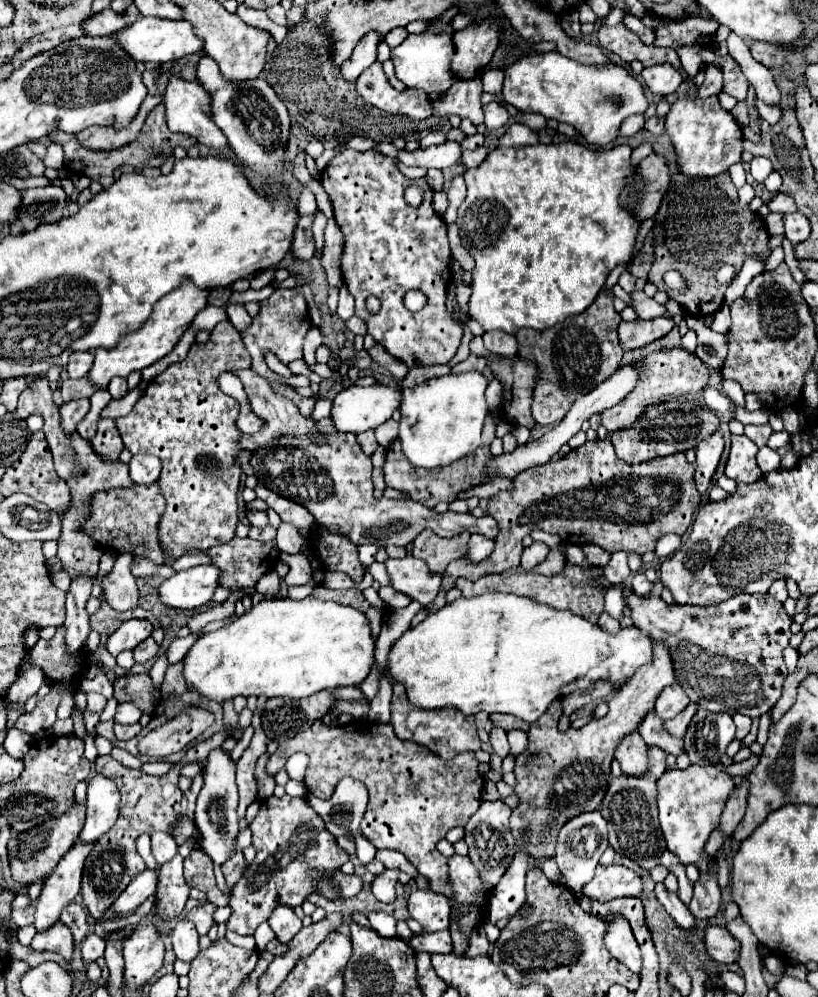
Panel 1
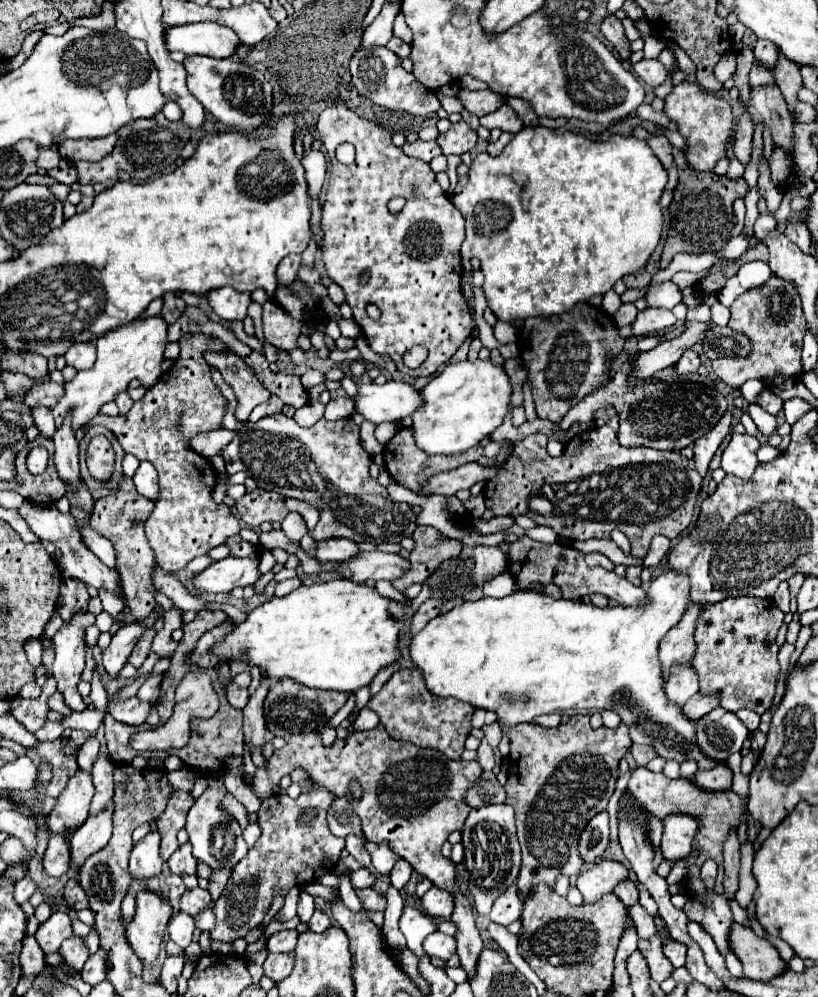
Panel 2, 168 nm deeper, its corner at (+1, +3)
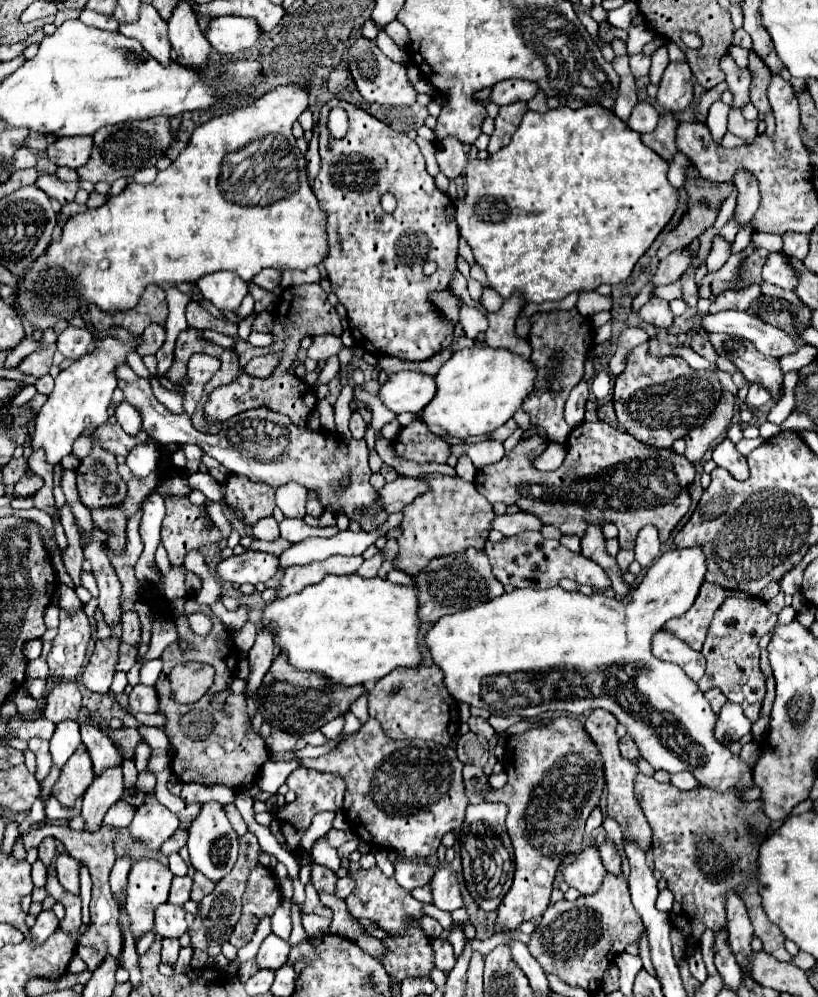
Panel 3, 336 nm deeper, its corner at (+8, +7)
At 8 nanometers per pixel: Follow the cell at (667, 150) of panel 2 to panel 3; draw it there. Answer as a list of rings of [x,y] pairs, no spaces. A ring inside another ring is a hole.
[[[663,114],[659,118],[659,124],[653,132],[643,134],[641,140],[645,146],[649,146],[653,152],[657,152],[665,162],[671,162],[677,146],[675,146],[675,118],[671,114]]]

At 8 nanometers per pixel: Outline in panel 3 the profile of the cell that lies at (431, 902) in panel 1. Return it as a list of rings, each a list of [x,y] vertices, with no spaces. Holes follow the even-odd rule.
[[[437,870],[433,880],[429,882],[429,886],[431,886],[431,894],[433,894],[433,906],[437,906],[439,910],[453,912],[463,906],[459,882],[451,870]]]

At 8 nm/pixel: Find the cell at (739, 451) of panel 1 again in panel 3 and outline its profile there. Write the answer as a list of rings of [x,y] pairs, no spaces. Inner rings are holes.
[[[725,438],[721,444],[717,444],[717,448],[713,450],[713,462],[725,470],[731,472],[733,478],[737,480],[747,480],[749,478],[749,468],[747,468],[747,460],[745,456],[741,456],[735,448],[735,444]]]

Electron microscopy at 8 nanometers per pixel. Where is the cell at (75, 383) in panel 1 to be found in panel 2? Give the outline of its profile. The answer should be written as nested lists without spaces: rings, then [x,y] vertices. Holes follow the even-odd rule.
[[[38,382],[34,384],[22,398],[22,404],[26,404],[28,408],[36,408],[36,406],[48,406],[52,408],[58,398],[62,398],[64,394],[64,386],[56,384],[56,382]]]

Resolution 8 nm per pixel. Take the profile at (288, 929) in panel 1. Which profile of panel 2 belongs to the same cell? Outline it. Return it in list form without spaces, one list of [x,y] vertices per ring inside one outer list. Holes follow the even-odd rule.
[[[282,930],[282,932],[276,932],[268,938],[268,952],[292,952],[294,946],[296,946],[296,938],[298,938],[298,932],[296,930]]]

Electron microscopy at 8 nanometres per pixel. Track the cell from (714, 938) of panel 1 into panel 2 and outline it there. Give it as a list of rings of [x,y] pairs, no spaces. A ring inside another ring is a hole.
[[[740,924],[732,926],[730,946],[744,964],[744,976],[752,980],[770,980],[786,970],[786,962],[778,950],[764,938],[758,938],[750,928]]]

